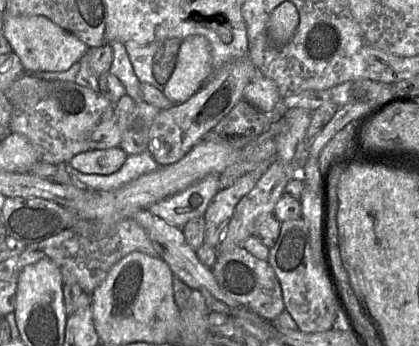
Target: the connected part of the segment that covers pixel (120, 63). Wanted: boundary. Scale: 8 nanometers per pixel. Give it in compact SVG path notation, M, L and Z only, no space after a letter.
M107 41L113 49L113 61L110 72L125 86L127 95L136 102L144 101L141 82L134 72L126 47L119 41Z

